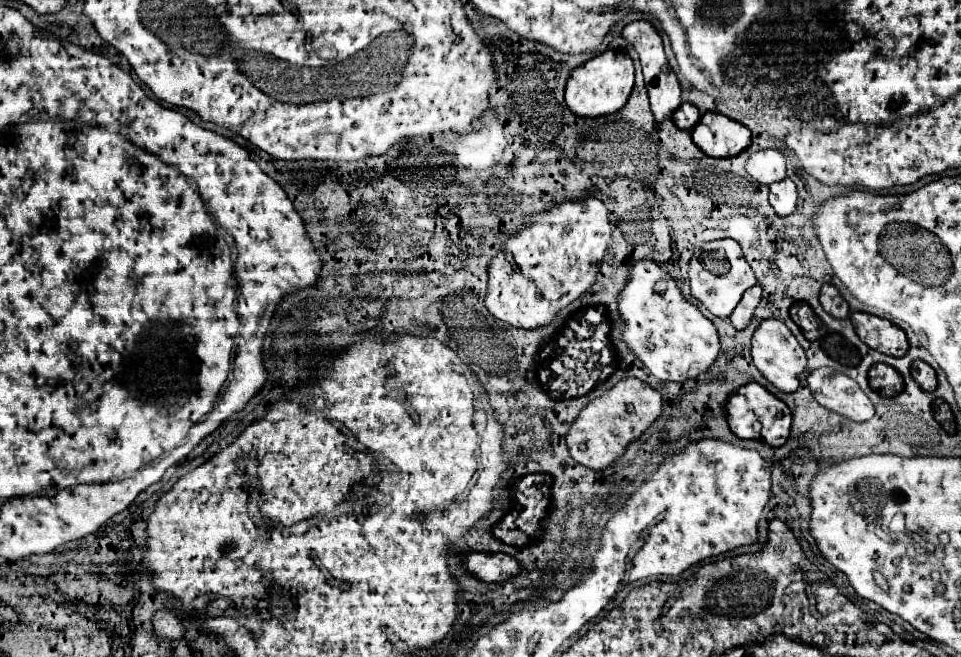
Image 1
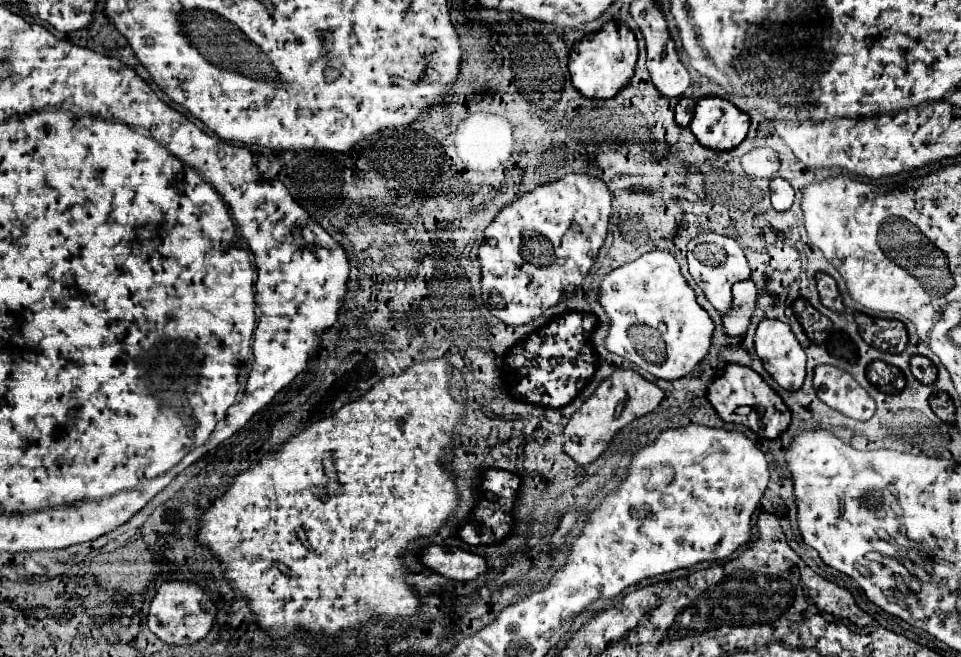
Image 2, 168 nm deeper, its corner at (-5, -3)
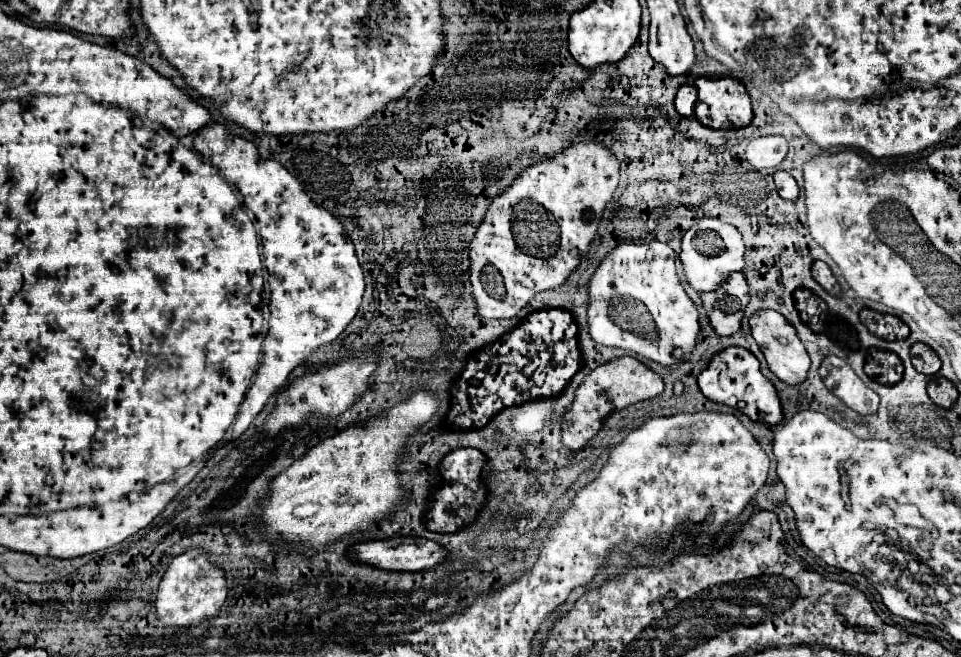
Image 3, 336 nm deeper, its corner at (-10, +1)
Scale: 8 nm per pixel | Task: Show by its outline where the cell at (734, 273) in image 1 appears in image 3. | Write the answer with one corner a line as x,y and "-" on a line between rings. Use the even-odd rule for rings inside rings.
703,218
701,222
693,224
685,232
679,258
685,270
687,282
697,292
709,292
709,290
717,290
731,272
743,270
745,266
743,254
745,254
745,246
743,246
739,230
733,224
721,222
717,218

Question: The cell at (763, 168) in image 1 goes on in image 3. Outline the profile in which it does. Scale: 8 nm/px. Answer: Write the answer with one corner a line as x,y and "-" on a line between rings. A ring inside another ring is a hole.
761,136
749,142
745,158
757,170
763,168
777,168
787,154
787,140
783,136

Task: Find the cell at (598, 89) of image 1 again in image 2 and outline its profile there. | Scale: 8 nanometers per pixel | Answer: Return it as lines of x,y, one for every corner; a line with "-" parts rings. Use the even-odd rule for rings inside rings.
606,24
598,34
576,42
568,60
568,70
572,76
572,84
584,98
608,100
614,98
620,90
624,90
628,82
632,82
636,60
638,48
634,34
626,26

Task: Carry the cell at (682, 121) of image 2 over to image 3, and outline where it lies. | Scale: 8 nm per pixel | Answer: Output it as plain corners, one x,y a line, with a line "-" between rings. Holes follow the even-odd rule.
683,84
679,90
677,90
677,96
675,96
675,108
681,116
693,116
693,110
695,110
695,102
697,102
697,90
693,84

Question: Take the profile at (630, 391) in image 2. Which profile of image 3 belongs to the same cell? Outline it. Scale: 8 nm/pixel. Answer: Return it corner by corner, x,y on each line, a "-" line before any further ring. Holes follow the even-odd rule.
621,356
621,358
613,358
605,364
601,364
599,368
591,370
585,380
579,384
579,388
575,390
575,398
573,404
569,406
569,410
565,412
563,420
561,420
561,440
567,448
571,450
579,450
583,448
603,426
603,420
617,410
623,410
629,404
659,396
663,392
663,380
659,374
655,374
653,370
649,370
643,362
639,362
633,356

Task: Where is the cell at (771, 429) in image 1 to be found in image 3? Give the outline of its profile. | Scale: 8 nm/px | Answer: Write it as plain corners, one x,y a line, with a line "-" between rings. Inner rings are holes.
731,346
721,350
719,354
709,360
707,368
699,374
697,384
701,392
719,404
727,404
735,408
739,402
745,402
743,412
753,420
753,422
763,422
763,424
779,424
783,414
781,414
781,402
775,392
775,386
761,374
759,370
759,360
747,350
739,346

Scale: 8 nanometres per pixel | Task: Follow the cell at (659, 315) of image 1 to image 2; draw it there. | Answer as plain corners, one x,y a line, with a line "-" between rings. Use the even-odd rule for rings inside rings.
660,250
642,254
638,260
612,270
600,282
600,292
600,304
612,324
606,338
610,352
662,380
690,374
708,356
714,322
696,302
696,294
680,274
672,254

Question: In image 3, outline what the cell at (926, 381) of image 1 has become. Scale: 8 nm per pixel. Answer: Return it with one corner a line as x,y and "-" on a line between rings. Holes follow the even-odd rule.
919,342
911,346
911,362
913,362
913,368
925,376
933,376
941,368
941,360
933,352
933,348

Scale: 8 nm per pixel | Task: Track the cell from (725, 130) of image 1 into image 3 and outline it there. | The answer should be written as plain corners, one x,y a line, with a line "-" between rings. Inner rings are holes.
699,76
695,78
695,88
697,88
697,104
695,104
695,118
715,130
729,130
729,128
741,128
747,126
753,120
751,112
751,100
745,90
745,86
729,76
723,78
707,78

